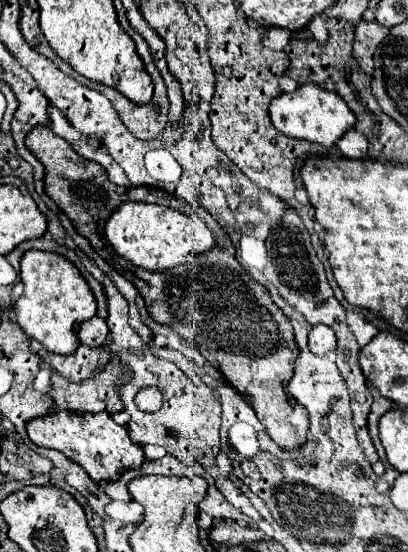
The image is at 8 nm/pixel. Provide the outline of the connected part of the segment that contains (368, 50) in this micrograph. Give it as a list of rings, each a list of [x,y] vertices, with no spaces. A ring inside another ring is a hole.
[[[361,20],[355,26],[355,44],[353,44],[353,56],[359,62],[361,70],[367,74],[373,74],[373,52],[381,44],[381,40],[387,36],[387,28],[373,22]]]

